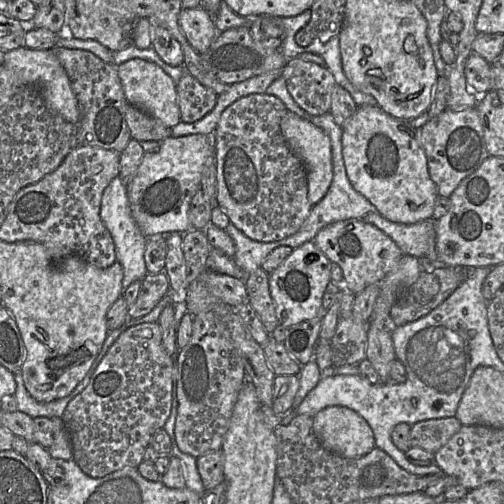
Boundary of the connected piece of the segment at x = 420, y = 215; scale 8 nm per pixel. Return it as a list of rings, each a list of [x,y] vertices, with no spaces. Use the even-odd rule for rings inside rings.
[[[378,105],[358,107],[342,127],[342,155],[353,188],[384,218],[400,224],[415,224],[433,217],[439,195],[429,175],[427,158],[419,141],[419,129],[412,127],[409,121],[394,118]]]

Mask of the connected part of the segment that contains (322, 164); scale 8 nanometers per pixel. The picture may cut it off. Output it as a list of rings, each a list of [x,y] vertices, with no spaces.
[[[290,111],[281,120],[281,130],[305,165],[308,200],[315,205],[326,195],[333,178],[330,139],[322,129]]]

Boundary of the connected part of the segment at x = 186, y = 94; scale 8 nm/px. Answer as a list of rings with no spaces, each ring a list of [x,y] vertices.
[[[185,72],[176,84],[181,121],[194,123],[213,110],[218,95]]]

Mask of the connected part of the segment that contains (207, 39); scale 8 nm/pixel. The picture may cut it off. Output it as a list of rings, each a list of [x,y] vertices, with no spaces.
[[[202,6],[182,9],[179,25],[188,43],[199,54],[205,53],[219,34],[213,15]]]

